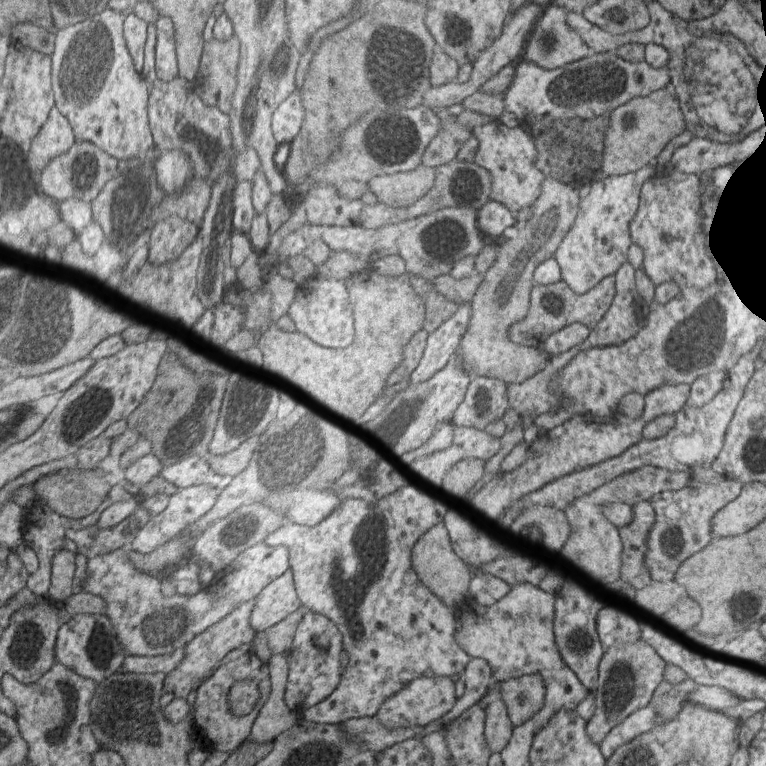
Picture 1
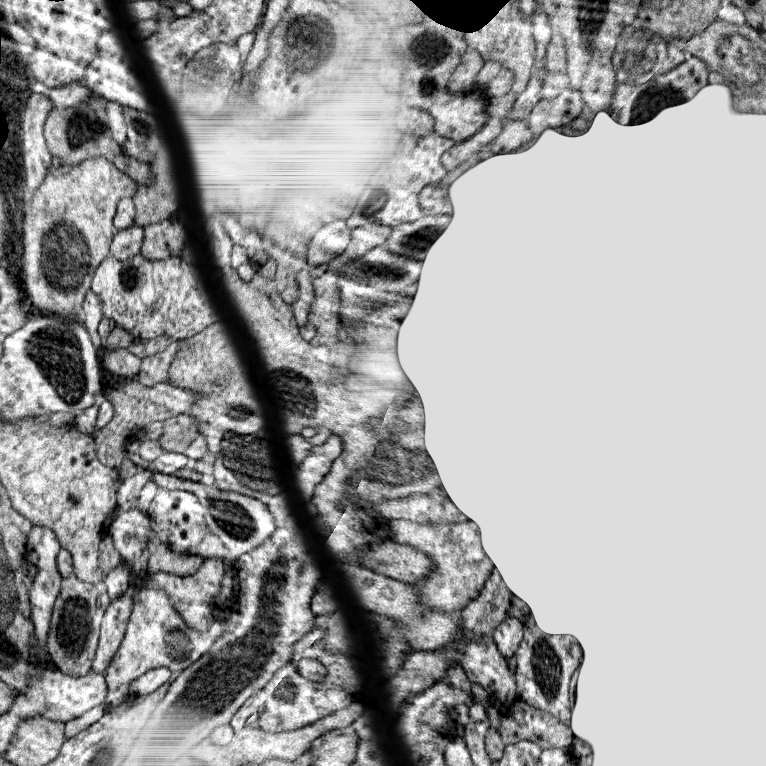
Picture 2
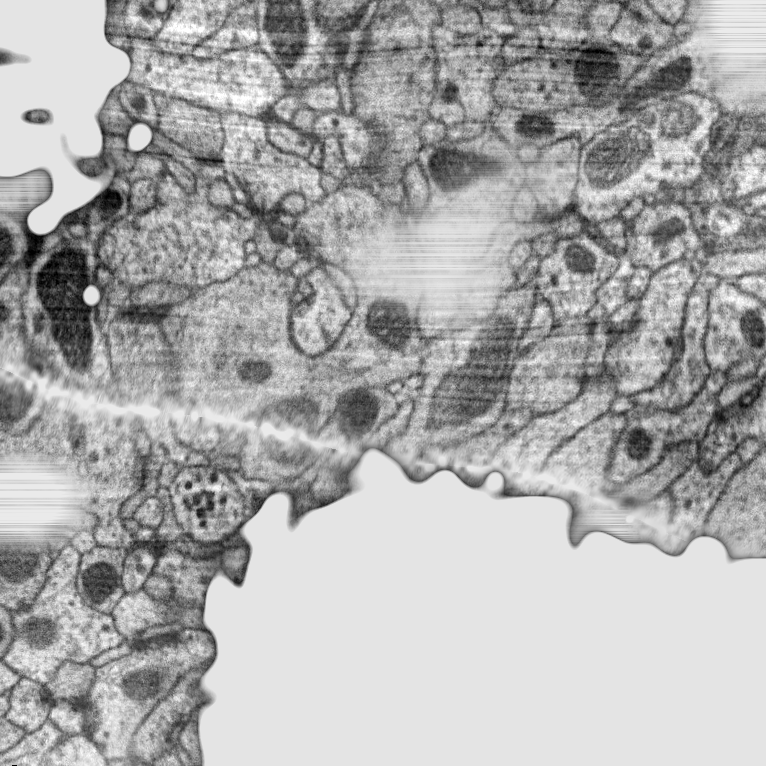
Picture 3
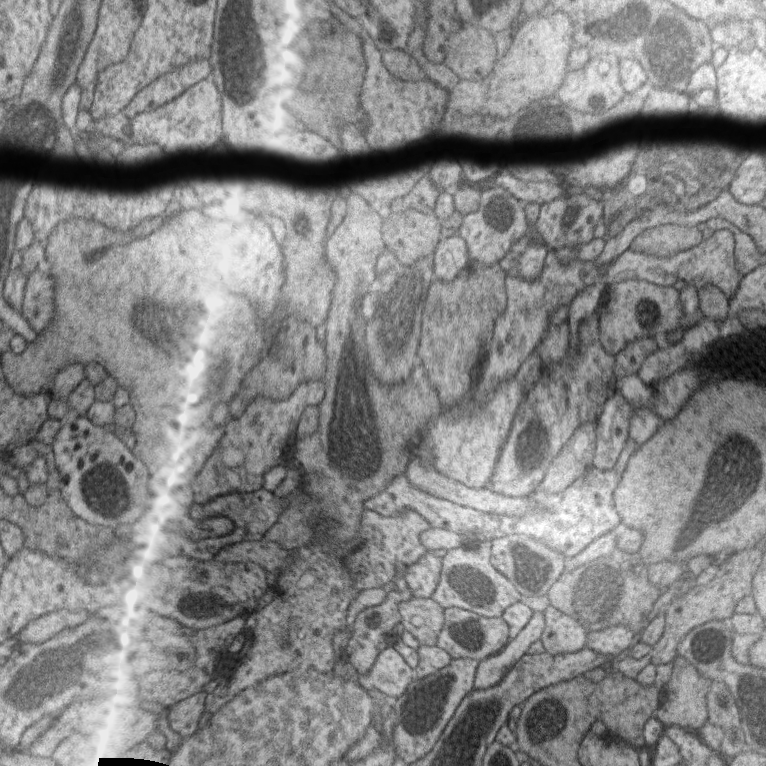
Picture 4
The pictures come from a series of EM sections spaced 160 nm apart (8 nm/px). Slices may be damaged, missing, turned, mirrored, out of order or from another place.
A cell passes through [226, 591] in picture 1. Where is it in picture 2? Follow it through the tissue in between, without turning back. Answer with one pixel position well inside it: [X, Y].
[155, 638]

